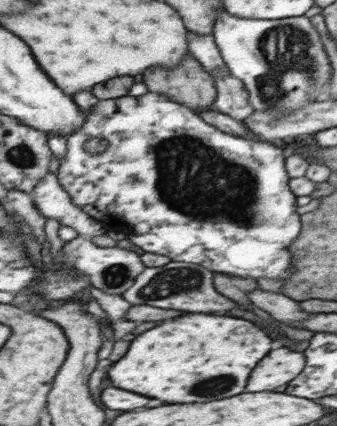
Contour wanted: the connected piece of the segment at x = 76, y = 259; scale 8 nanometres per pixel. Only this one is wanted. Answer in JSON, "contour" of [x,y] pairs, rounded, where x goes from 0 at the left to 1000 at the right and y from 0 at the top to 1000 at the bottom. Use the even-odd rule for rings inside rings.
{"contour":[[[231,554],[205,568],[193,568],[187,582],[187,596],[217,615],[217,629],[237,643],[252,643],[273,671],[315,685],[315,690],[362,692],[433,629],[418,601],[404,592],[353,580],[297,580],[273,570],[267,559]]]}

